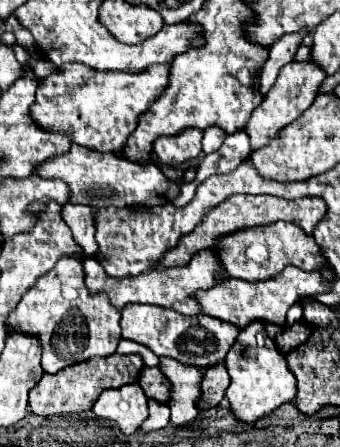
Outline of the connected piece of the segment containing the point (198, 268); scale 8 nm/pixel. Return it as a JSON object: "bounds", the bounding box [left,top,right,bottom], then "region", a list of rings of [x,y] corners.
{"bounds":[83,250,219,316],"region":[[[209,250],[195,254],[187,266],[153,268],[153,270],[147,270],[135,278],[121,278],[121,280],[107,276],[103,272],[103,268],[99,264],[95,264],[95,258],[83,260],[85,286],[87,286],[89,294],[105,292],[109,296],[111,306],[115,306],[115,310],[119,310],[119,312],[123,310],[125,304],[153,304],[153,306],[161,306],[161,308],[171,308],[183,316],[197,316],[199,306],[195,306],[193,294],[197,290],[209,290],[217,282],[215,280],[217,270],[219,270],[219,258],[215,256],[215,252],[209,252]]]}

